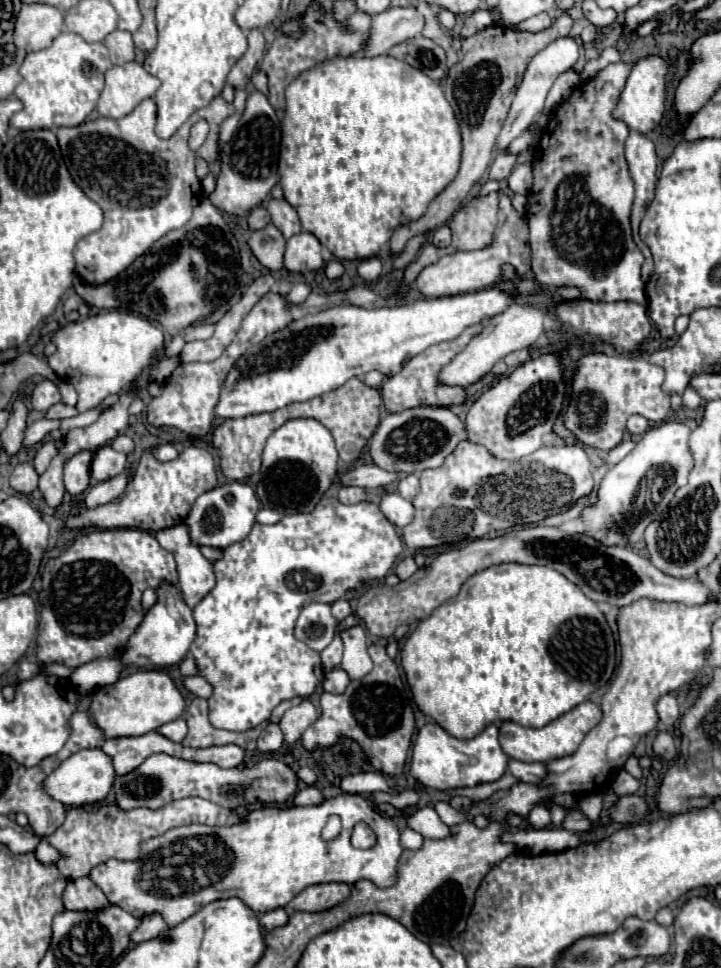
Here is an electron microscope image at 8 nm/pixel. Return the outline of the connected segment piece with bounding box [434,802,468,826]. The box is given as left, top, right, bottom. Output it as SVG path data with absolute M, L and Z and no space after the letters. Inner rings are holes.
M438 802L438 804L434 806L434 810L436 810L436 812L438 812L438 816L442 818L442 822L444 822L444 824L448 824L448 826L456 826L456 824L468 822L468 818L466 818L462 812L454 810L448 802Z

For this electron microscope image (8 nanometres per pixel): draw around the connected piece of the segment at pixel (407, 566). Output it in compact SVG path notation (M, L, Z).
M408 556L408 558L404 558L404 560L398 562L398 566L396 566L396 576L398 576L400 580L408 580L416 570L418 570L418 566L416 566L414 558Z

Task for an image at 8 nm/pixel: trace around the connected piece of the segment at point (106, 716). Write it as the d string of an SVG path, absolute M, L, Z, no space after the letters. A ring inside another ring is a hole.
M138 670L120 678L120 682L112 686L104 686L92 694L92 714L96 714L96 722L104 730L106 738L118 736L140 736L160 728L166 722L182 718L186 710L186 702L174 680L166 670Z

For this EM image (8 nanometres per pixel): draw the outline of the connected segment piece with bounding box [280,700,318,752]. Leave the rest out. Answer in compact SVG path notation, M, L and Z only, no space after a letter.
M304 700L300 706L292 706L280 720L280 728L284 734L284 742L288 744L288 750L294 750L294 744L300 740L304 730L314 724L318 718L318 710L310 700Z

